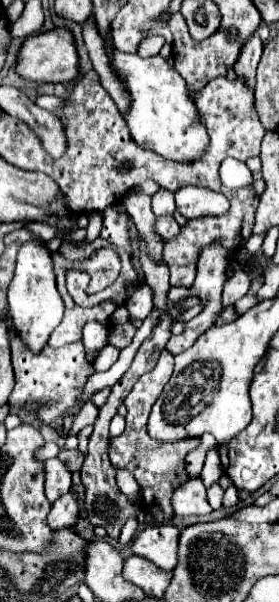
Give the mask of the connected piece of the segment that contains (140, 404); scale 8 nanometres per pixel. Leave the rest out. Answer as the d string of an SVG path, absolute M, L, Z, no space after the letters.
M164 349L156 367L150 373L142 375L136 381L136 385L132 387L130 395L126 397L126 407L128 407L126 431L118 437L111 438L108 446L108 456L112 467L114 469L128 469L136 477L141 489L142 505L156 523L164 523L174 517L172 493L178 485L182 485L184 481L190 479L184 459L190 451L200 447L200 439L196 439L196 437L174 441L174 443L164 443L164 441L152 439L146 431L146 419L150 415L150 407L158 399L158 395L162 393L164 385L168 383L172 369L174 369L174 355L168 349Z

